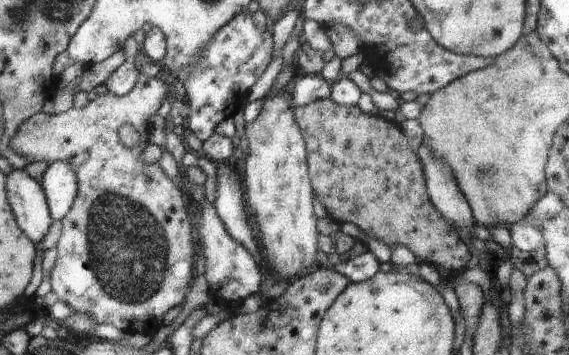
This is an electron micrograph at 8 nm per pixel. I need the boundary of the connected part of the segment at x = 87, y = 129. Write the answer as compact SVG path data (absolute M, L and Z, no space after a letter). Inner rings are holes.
M139 67L140 70L140 79L138 80L138 85L130 92L128 95L114 95L113 93L107 92L105 94L98 94L94 100L89 101L88 105L85 108L79 108L74 105L73 108L70 108L69 110L62 112L61 114L48 114L45 112L39 113L38 115L35 115L34 118L28 119L26 123L24 123L22 129L19 131L19 135L16 138L16 148L20 152L20 155L24 155L26 159L28 159L29 163L36 163L36 161L45 161L48 163L57 162L57 161L67 161L72 164L72 167L76 168L76 173L79 175L80 180L80 193L79 198L75 201L75 206L72 208L72 211L70 214L68 214L67 218L62 219L62 223L64 224L63 229L63 235L62 239L60 240L60 243L56 246L59 251L59 258L57 261L56 269L53 271L53 275L51 277L52 281L52 290L56 293L56 295L59 297L60 300L65 301L70 305L72 309L74 309L75 312L80 313L87 313L90 315L90 317L95 320L96 324L102 323L110 323L110 325L115 325L117 328L123 329L124 331L128 331L128 333L136 334L136 333L146 333L150 334L151 336L158 331L158 329L162 329L164 327L164 319L166 319L166 315L168 315L168 311L174 307L178 307L179 305L182 305L182 303L185 303L186 297L188 297L188 293L190 293L190 289L192 289L194 285L194 279L197 279L197 277L194 277L194 257L196 257L196 241L194 241L194 225L192 225L193 217L190 217L190 213L188 213L188 209L186 209L186 203L184 203L184 195L182 195L182 191L180 191L180 185L176 183L174 179L170 175L168 175L167 171L164 169L161 162L155 163L152 165L151 163L146 163L144 161L144 151L146 151L146 147L151 143L150 135L151 135L151 124L152 124L152 115L158 115L158 111L162 109L162 105L164 105L164 102L169 100L169 90L168 85L162 81L162 79L158 79L158 77L150 77L146 71L142 71L142 67ZM131 124L132 127L136 128L136 131L140 133L140 141L134 145L134 147L127 147L122 143L120 140L120 128L122 125Z

